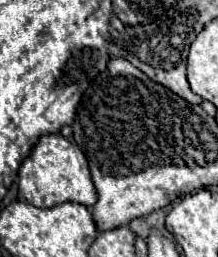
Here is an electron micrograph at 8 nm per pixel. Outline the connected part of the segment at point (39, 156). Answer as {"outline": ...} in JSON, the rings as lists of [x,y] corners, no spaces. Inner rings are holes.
{"outline":[[[43,135],[33,147],[31,155],[19,169],[19,191],[35,207],[55,207],[65,201],[75,201],[85,207],[93,207],[97,201],[95,185],[91,181],[89,165],[79,145],[69,143],[63,135]]]}

